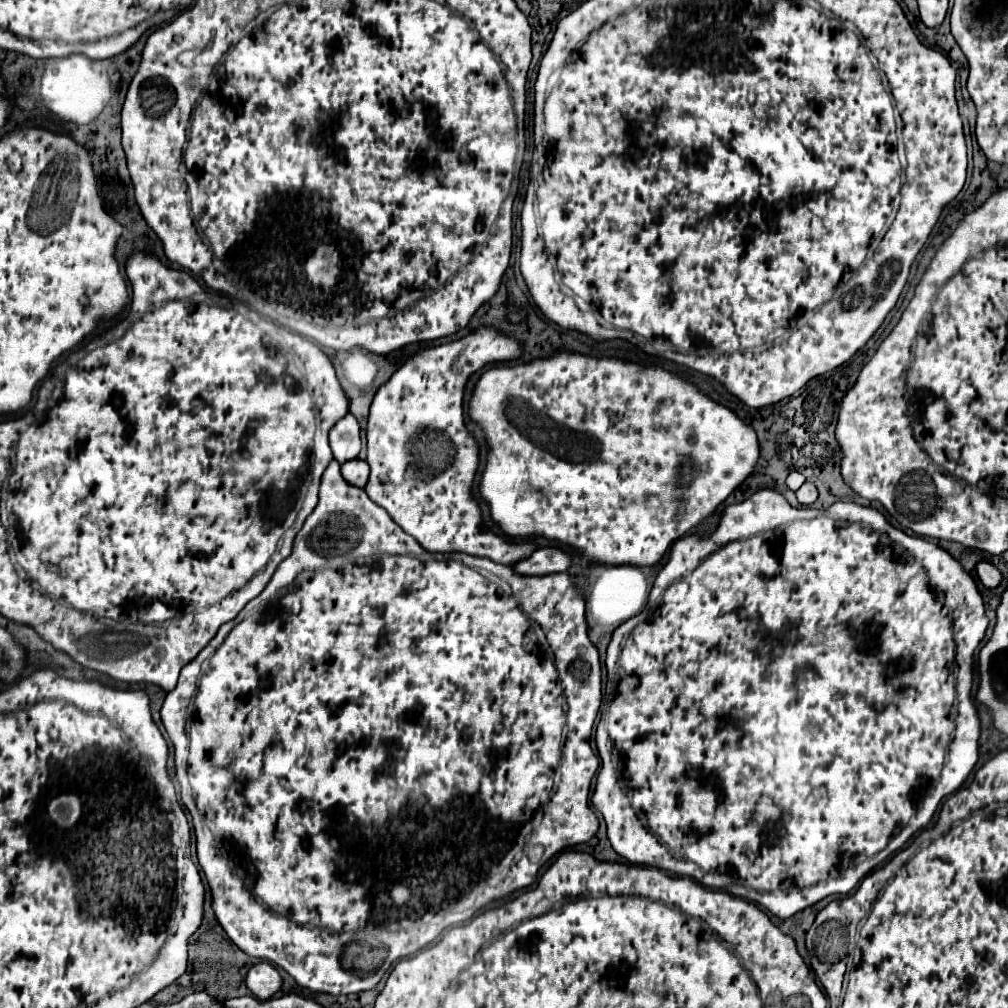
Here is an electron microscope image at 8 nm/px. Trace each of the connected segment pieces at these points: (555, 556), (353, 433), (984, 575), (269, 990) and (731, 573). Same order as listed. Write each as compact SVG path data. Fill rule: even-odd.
M541 548L533 552L531 558L521 560L513 568L521 574L527 576L537 576L537 574L553 574L553 572L567 572L571 566L571 554L567 554L561 548Z
M347 414L341 422L337 422L337 426L333 426L333 430L329 432L329 444L339 464L345 464L359 456L361 438L359 438L359 424L353 414Z
M979 562L977 564L977 576L987 588L997 588L1001 584L1001 580L1003 580L1001 572L989 562Z
M259 962L255 964L249 974L247 974L247 988L259 998L259 1000L269 1000L279 988L281 988L281 974L269 964L269 962Z
M769 488L755 492L753 496L743 500L741 504L727 506L721 512L721 522L715 528L715 532L705 534L705 536L703 534L691 534L691 536L685 536L677 544L671 546L669 560L667 560L667 564L663 566L663 570L657 574L657 578L653 582L653 590L649 594L649 602L647 602L645 610L641 614L633 616L633 620L627 620L621 626L617 626L613 636L611 636L609 648L607 648L607 676L609 676L611 688L615 686L615 694L613 694L609 706L607 706L607 728L605 728L605 720L601 720L597 724L597 732L595 732L597 752L603 750L603 754L601 754L603 764L601 764L601 772L597 776L597 790L591 798L591 802L595 800L593 806L605 818L607 838L609 838L613 850L619 856L623 856L625 860L629 860L631 864L655 866L655 868L661 868L665 872L673 872L677 876L689 876L689 878L697 880L703 886L727 890L729 894L733 894L737 898L743 898L747 902L753 902L753 904L765 908L767 912L771 912L771 914L775 914L777 918L783 918L783 920L791 918L793 914L797 914L797 912L801 912L801 910L805 910L813 904L817 904L819 900L823 900L831 894L849 894L875 866L879 866L891 854L895 854L895 850L899 850L917 830L923 830L927 824L930 824L939 802L945 796L959 790L959 786L963 784L963 780L961 780L963 774L957 778L957 774L943 772L945 762L949 762L949 766L945 766L945 770L965 770L965 766L975 766L977 764L981 722L979 722L979 714L977 714L977 704L973 702L973 696L971 696L973 664L975 664L973 656L975 656L975 650L977 650L979 642L985 638L987 626L989 626L989 618L985 616L983 600L981 600L981 594L979 594L971 574L965 572L965 568L949 552L945 552L941 546L937 546L933 542L925 542L921 536L909 536L903 530L893 528L885 520L885 516L881 512L877 512L875 508L865 508L865 506L859 506L855 502L835 502L827 510L793 508L780 493ZM659 842L667 846L667 852L675 860L681 860L681 862L665 862L665 846L661 846ZM863 862L867 862L867 874L865 874L865 868L863 868L863 874L857 870L859 864L863 864ZM745 882L747 882L749 888L753 888L755 892L761 892L761 894L747 894L745 892Z

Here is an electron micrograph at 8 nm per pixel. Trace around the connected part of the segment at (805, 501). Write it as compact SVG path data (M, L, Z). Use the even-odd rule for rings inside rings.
M805 482L799 490L797 490L797 500L803 506L811 506L817 500L817 488L811 482Z

